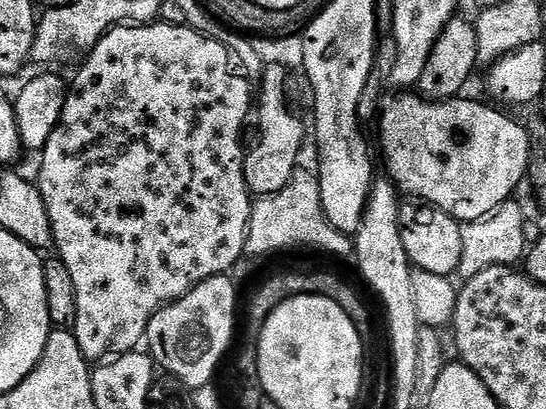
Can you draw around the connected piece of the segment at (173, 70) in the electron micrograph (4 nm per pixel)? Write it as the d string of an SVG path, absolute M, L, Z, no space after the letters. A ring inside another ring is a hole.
M155 21L153 23L144 23L141 25L119 25L113 27L111 31L107 31L102 36L94 48L85 56L86 64L78 71L78 76L75 77L74 83L69 84L66 92L66 104L62 110L62 119L56 125L56 129L52 133L52 137L48 137L48 145L40 153L42 159L42 168L38 171L36 182L38 184L38 191L44 197L44 205L48 209L48 217L52 221L52 233L54 234L53 246L58 247L56 251L57 258L64 261L64 265L68 265L68 273L72 273L72 282L76 284L76 325L72 329L76 341L80 345L80 349L86 354L87 360L90 361L106 361L111 357L119 355L128 355L132 351L139 350L140 344L146 338L146 330L152 321L152 317L158 312L161 307L167 307L168 304L177 301L181 295L186 295L196 285L200 285L204 280L210 279L213 275L225 275L238 263L238 258L243 258L243 251L245 249L245 235L248 233L249 215L252 204L252 196L248 185L244 181L244 165L242 160L244 158L244 146L242 147L242 130L246 127L246 118L251 118L252 115L252 95L250 99L250 84L251 80L247 78L241 70L236 69L236 60L231 54L229 48L220 40L213 39L210 36L202 35L198 31L183 25L181 22L177 23L162 23L163 21Z

